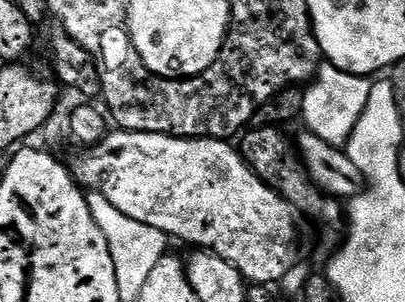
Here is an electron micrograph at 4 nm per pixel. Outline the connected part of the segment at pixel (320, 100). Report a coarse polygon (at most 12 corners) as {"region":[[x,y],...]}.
{"region":[[321,62],[302,123],[343,148],[370,101],[371,78]]}

